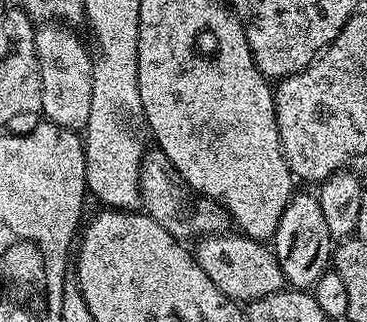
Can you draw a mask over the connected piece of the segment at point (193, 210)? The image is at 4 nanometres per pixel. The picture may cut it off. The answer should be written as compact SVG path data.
M144 151L139 185L143 199L142 211L152 216L161 226L165 226L165 230L169 230L169 234L176 238L218 236L232 227L233 221L228 216L227 209L222 208L215 200L210 200L208 196L200 196L193 191L163 152Z

